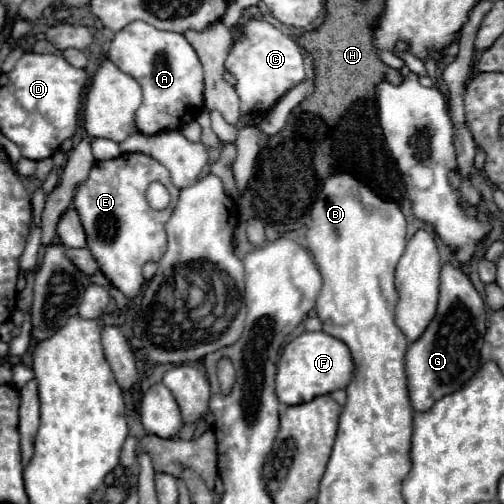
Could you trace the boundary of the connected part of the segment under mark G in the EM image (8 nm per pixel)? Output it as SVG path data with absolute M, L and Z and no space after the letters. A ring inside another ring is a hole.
M446 263L440 273L438 311L424 335L406 351L404 367L408 379L408 397L414 411L428 411L436 399L452 395L452 391L460 391L460 387L472 379L476 367L480 367L484 333L486 309L482 297L460 269L456 269L452 263Z

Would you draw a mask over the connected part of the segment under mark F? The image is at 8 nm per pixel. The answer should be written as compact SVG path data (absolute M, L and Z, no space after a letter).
M324 331L302 333L294 341L290 341L282 351L276 373L276 395L284 405L308 403L314 397L328 395L336 389L344 389L350 383L352 369L352 355L342 341Z

